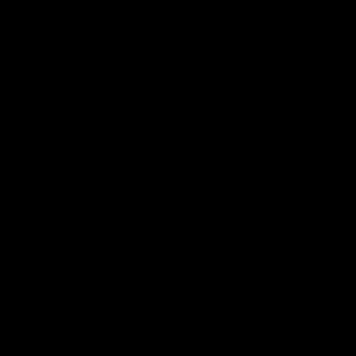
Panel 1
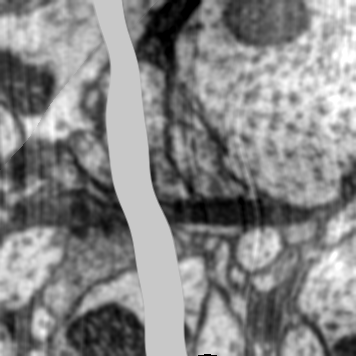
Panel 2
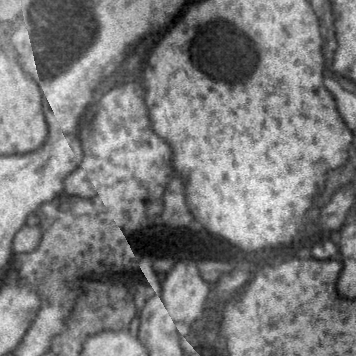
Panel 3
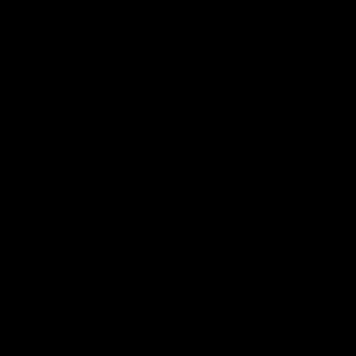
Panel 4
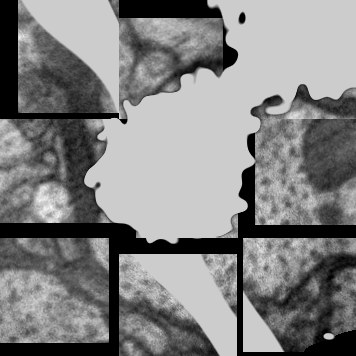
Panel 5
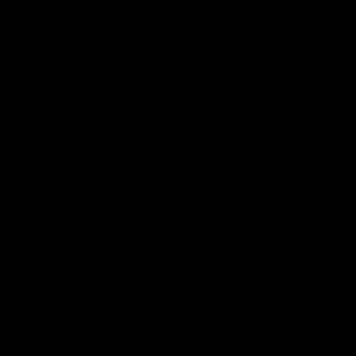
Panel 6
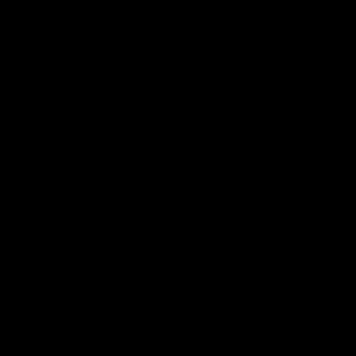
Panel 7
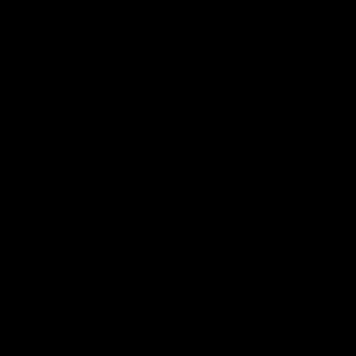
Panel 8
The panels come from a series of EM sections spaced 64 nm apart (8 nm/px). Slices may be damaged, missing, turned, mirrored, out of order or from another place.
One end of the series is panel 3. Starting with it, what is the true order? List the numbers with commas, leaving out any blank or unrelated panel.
3, 5, 2

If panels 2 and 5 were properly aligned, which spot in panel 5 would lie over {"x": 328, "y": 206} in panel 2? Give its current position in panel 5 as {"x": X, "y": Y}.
{"x": 100, "y": 265}

